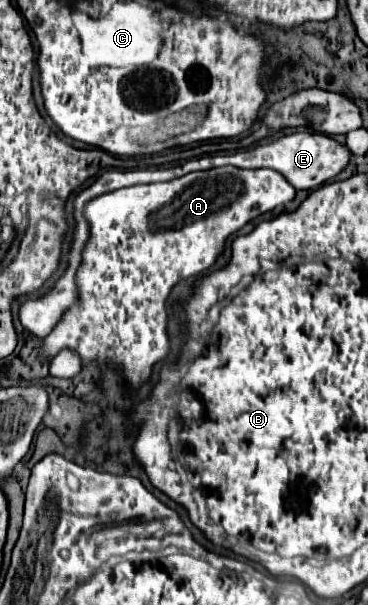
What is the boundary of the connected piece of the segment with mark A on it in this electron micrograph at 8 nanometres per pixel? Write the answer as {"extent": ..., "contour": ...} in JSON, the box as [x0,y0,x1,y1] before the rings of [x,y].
{"extent":[37,167,295,391],"contour":[[[215,167],[209,171],[187,173],[165,183],[123,187],[87,201],[83,213],[89,221],[89,239],[81,251],[81,265],[75,273],[77,303],[69,307],[57,327],[43,337],[37,359],[49,363],[61,349],[71,349],[81,355],[83,363],[101,361],[113,365],[129,387],[137,391],[151,379],[153,365],[169,355],[165,303],[171,289],[183,277],[195,277],[211,269],[217,257],[225,251],[229,235],[237,233],[261,213],[293,201],[293,197],[295,189],[277,171]]]}

